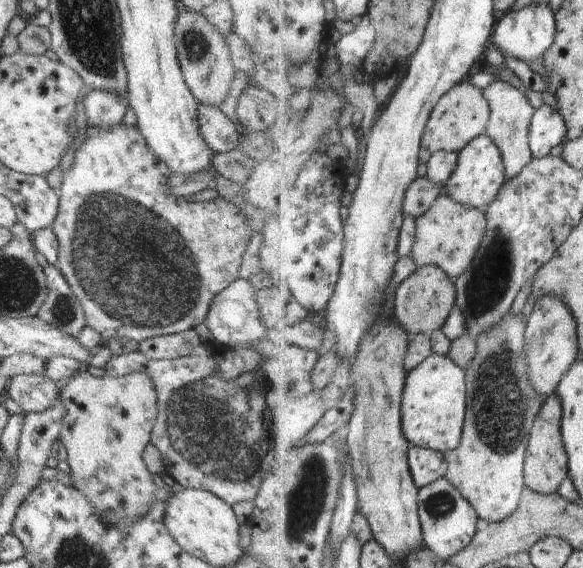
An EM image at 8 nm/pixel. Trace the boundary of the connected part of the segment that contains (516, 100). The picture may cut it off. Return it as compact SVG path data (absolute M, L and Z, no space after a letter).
M498 80L485 90L486 97L489 99L492 113L488 128L488 135L494 138L498 147L502 150L505 158L506 173L508 181L517 178L535 158L531 149L531 128L533 117L537 109L532 107L526 93L506 81Z

